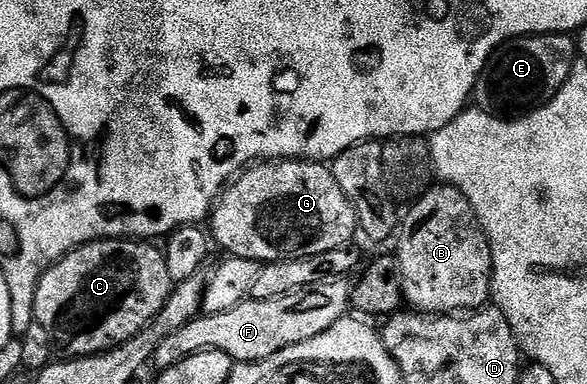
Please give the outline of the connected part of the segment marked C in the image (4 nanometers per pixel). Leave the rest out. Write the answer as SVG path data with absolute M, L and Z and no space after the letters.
M145 239L93 241L89 245L72 249L41 276L35 291L33 316L35 324L47 331L51 347L58 358L72 359L107 353L130 341L156 319L167 303L169 294L173 292L175 283L167 271L164 252L153 245L156 244Z

